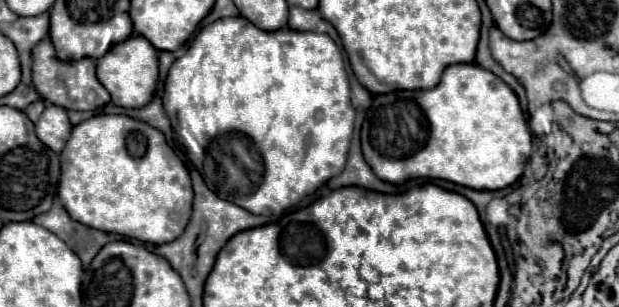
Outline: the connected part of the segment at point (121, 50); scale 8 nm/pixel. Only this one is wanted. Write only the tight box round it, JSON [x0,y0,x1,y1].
[96,35,158,109]

